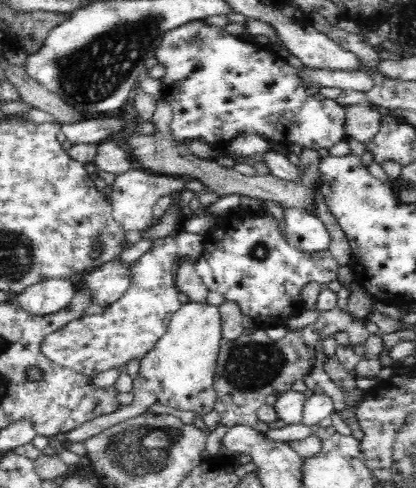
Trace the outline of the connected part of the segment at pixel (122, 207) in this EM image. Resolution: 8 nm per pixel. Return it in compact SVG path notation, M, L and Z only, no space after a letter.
M133 167L127 172L116 176L112 186L108 188L109 201L112 206L113 218L123 232L141 233L156 223L153 216L153 208L159 198L171 194L171 192L182 192L185 189L185 180L181 177L169 177L169 175L156 175L153 172L140 167Z

